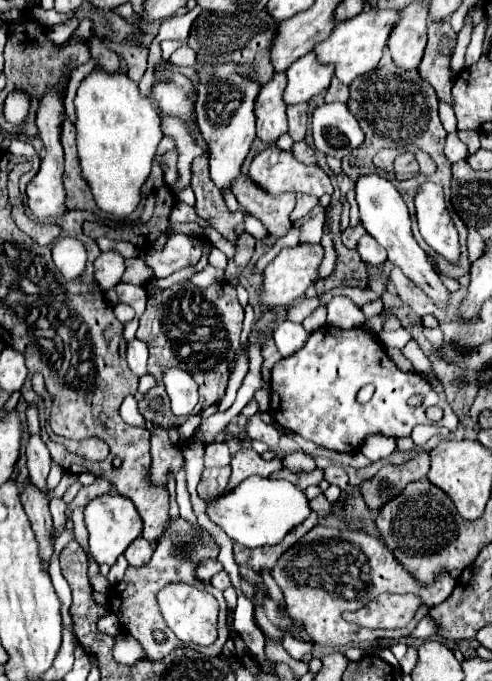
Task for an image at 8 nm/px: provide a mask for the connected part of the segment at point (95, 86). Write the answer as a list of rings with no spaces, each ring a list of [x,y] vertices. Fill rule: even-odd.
[[[94,70],[80,84],[74,106],[78,116],[76,142],[82,178],[102,212],[126,218],[142,200],[142,186],[150,176],[152,160],[162,140],[160,118],[152,104],[140,96],[138,84],[122,72]]]

